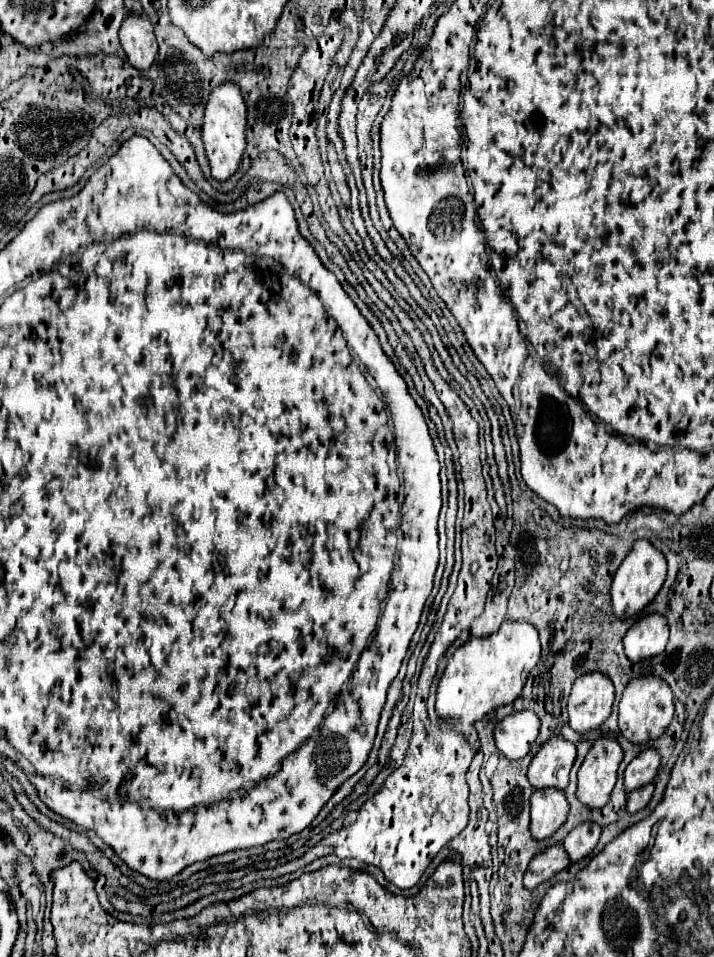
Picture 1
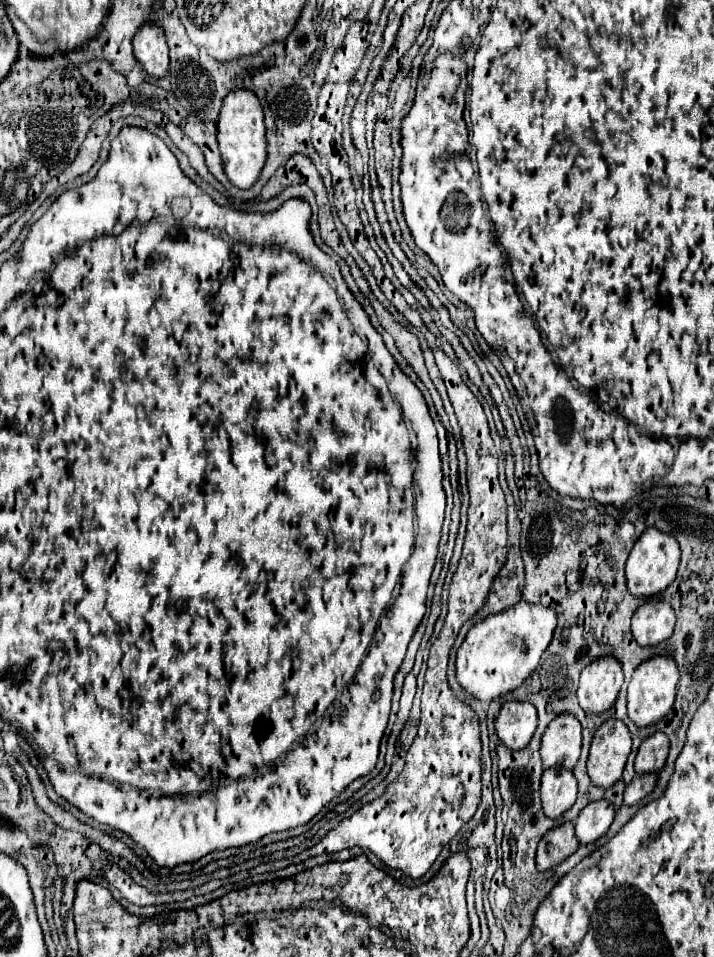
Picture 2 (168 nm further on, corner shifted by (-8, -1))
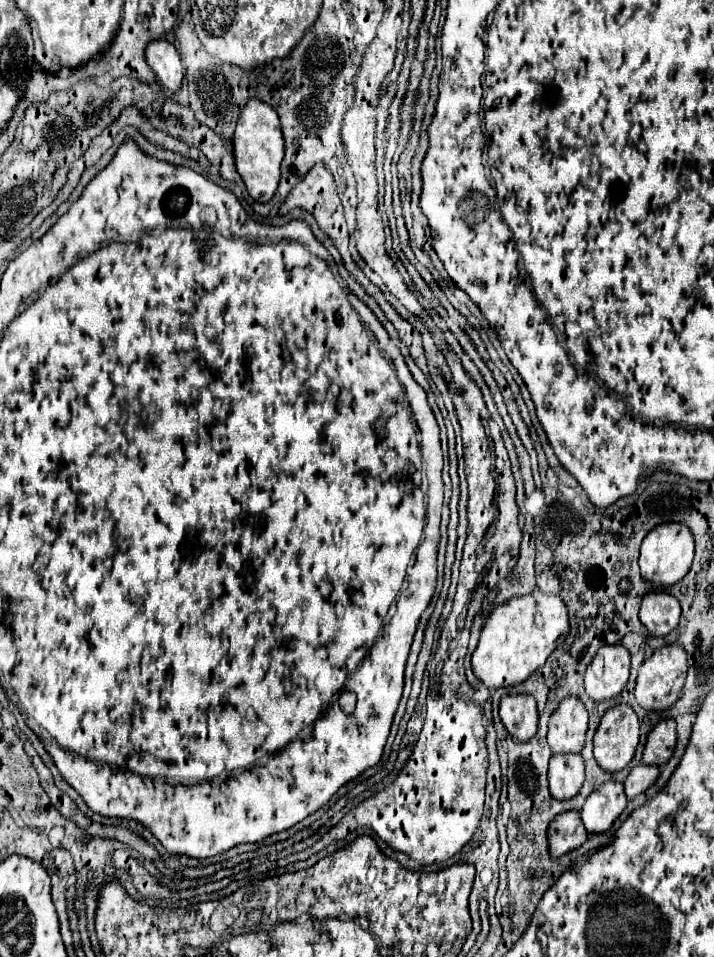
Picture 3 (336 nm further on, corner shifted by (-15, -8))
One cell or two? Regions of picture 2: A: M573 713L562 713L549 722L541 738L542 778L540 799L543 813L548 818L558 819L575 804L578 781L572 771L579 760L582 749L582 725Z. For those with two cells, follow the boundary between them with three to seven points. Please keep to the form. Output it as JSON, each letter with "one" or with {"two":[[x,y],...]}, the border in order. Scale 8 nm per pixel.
{"A":{"two":[[542,769],[562,766],[571,770]]}}

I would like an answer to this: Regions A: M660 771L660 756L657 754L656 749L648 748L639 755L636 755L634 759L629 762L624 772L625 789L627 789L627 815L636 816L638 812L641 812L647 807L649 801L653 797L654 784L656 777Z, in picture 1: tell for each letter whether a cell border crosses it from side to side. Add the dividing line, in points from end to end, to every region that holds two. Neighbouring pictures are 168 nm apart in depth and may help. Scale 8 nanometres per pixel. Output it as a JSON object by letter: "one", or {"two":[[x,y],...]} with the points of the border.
{"A":{"two":[[654,782],[651,781],[639,789],[632,790],[628,794]]}}

